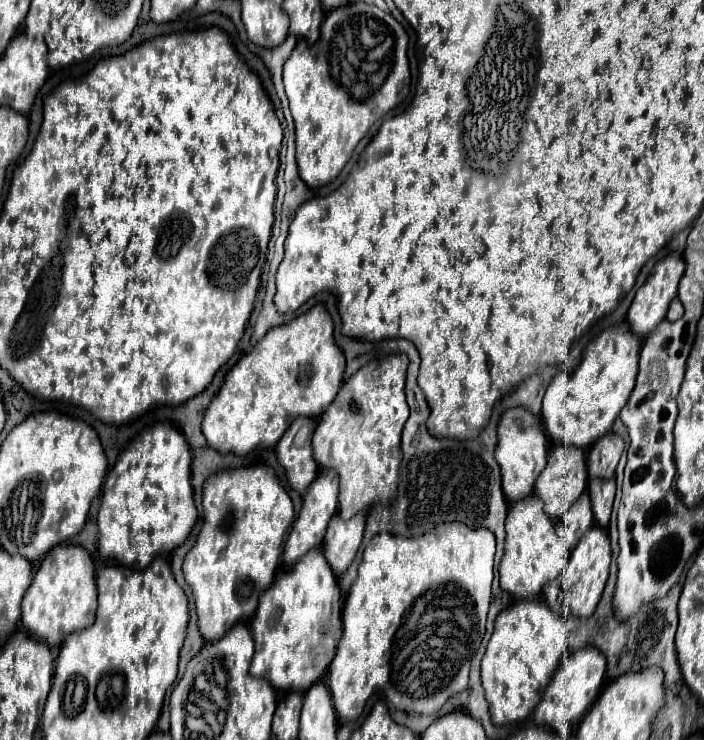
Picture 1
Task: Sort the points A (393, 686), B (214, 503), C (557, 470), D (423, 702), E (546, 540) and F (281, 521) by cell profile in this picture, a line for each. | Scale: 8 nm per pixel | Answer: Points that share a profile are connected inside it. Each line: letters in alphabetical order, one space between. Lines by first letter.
A D
B F
C
E

